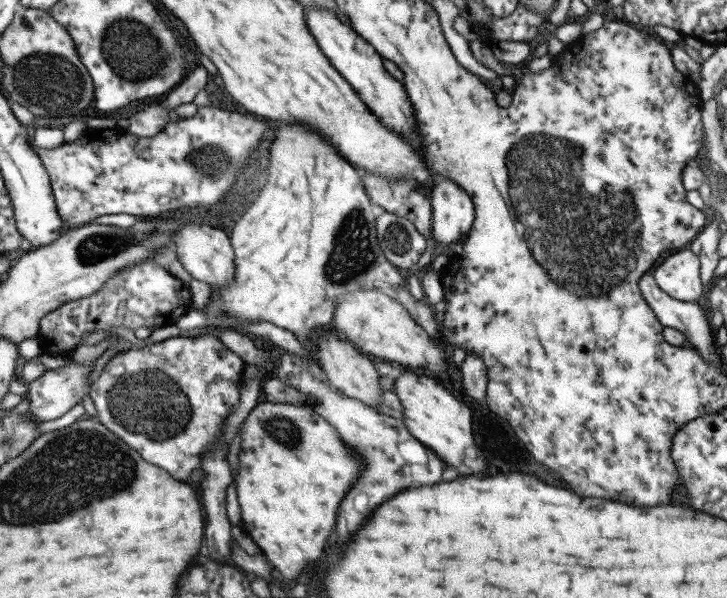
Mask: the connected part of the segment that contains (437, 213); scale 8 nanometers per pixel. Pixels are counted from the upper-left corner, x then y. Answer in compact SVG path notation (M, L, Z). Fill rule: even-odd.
M435 178L432 184L432 236L444 250L453 243L460 243L469 233L475 219L475 208L472 198L460 185L449 178Z

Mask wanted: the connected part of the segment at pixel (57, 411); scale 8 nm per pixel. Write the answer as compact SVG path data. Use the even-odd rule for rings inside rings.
M70 360L67 366L58 369L46 370L37 380L29 383L27 392L28 398L31 400L31 405L28 411L30 417L38 422L48 422L48 420L56 420L64 416L66 412L70 412L76 404L82 404L86 387L90 384L90 372L92 365L78 364L74 360Z

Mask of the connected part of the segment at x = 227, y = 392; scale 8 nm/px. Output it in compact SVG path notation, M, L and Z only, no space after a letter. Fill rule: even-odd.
M210 332L208 335L197 338L168 338L168 340L148 345L140 350L129 349L127 352L114 356L102 369L100 378L91 385L92 391L89 395L90 398L93 399L98 416L100 417L100 422L106 426L108 430L114 432L116 436L120 436L130 448L138 450L138 454L140 454L144 460L148 460L148 462L152 462L152 464L164 468L164 470L166 470L170 476L174 476L176 480L188 480L194 469L201 468L202 456L212 448L212 445L220 445L219 438L223 433L225 420L228 415L231 415L231 410L234 407L237 407L237 404L239 403L239 394L243 391L243 388L239 385L240 382L242 382L242 378L244 378L243 370L245 366L246 363L244 360L236 355L236 353L232 352L230 348L224 346L214 332Z

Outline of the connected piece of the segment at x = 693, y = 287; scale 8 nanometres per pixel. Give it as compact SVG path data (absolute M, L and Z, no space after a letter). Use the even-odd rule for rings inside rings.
M688 247L663 256L652 273L658 286L676 300L697 302L704 294L699 258Z

